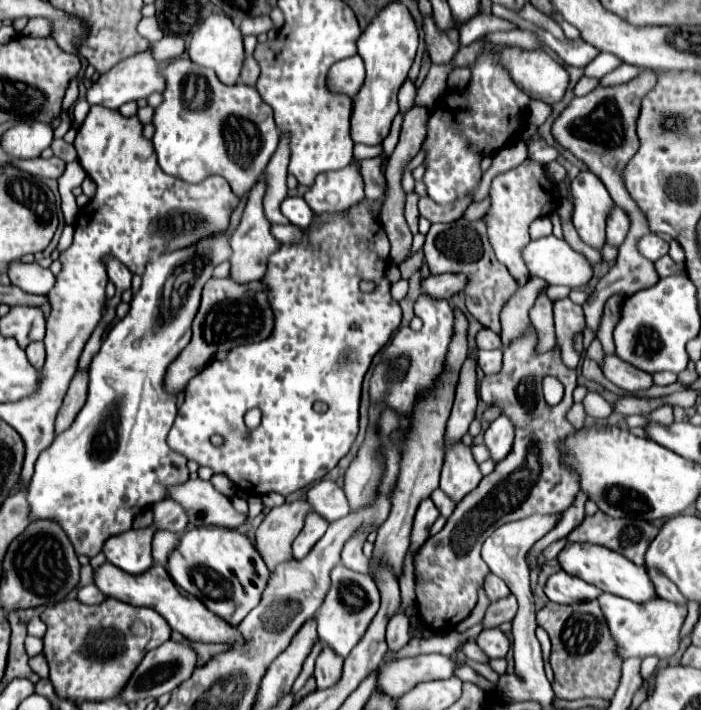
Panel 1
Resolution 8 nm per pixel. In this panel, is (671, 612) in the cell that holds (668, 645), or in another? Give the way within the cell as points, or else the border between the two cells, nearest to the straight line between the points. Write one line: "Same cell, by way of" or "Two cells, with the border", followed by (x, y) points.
Same cell, by way of (664, 629)

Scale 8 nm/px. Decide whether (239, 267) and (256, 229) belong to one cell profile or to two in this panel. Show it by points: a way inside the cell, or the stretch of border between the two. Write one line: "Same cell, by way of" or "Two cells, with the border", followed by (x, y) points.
Same cell, by way of (253, 248)

